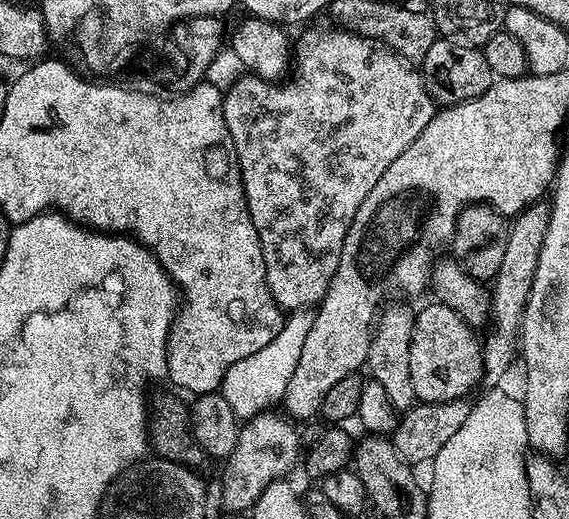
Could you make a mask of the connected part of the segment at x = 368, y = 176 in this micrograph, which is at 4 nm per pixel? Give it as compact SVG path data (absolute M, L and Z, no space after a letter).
M338 26L311 27L303 31L293 43L293 74L286 81L262 79L250 73L244 73L223 97L223 116L225 125L233 137L235 156L239 162L239 172L243 182L245 201L249 209L249 217L257 229L257 237L261 241L261 253L265 257L265 277L275 298L275 303L287 313L299 313L304 309L314 308L325 297L331 284L333 273L337 273L337 265L341 261L341 249L345 241L345 233L349 233L349 225L353 225L353 217L357 217L357 209L361 209L361 201L369 197L369 189L381 181L381 173L421 137L421 129L429 125L437 110L437 104L427 92L422 74L412 64L402 60L390 47L378 43L375 39L367 39L356 35L353 31L340 29Z

